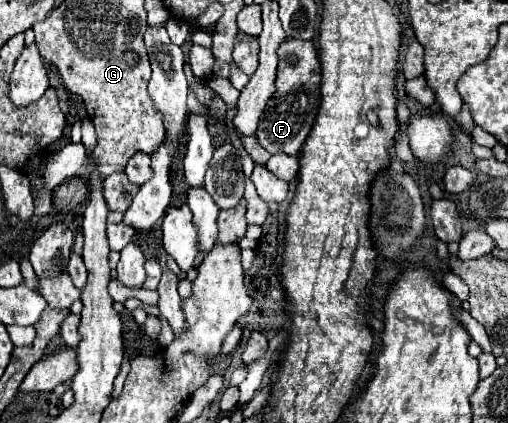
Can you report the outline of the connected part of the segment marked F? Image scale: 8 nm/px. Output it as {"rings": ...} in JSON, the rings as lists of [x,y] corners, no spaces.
{"rings":[[[288,38],[278,48],[278,80],[276,80],[276,94],[268,100],[264,116],[260,118],[256,138],[260,144],[276,154],[276,152],[288,152],[292,156],[298,156],[298,152],[304,146],[304,140],[308,138],[312,130],[314,116],[320,110],[320,80],[322,80],[322,66],[318,60],[318,52],[312,40],[300,40],[300,38]]]}

